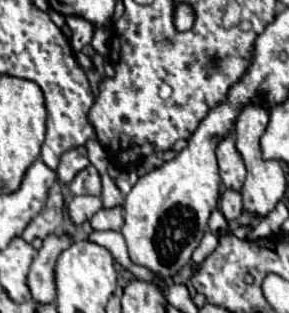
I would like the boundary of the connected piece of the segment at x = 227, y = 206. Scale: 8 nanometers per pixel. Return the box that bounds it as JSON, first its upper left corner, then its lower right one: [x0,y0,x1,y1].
[219,189,243,221]

